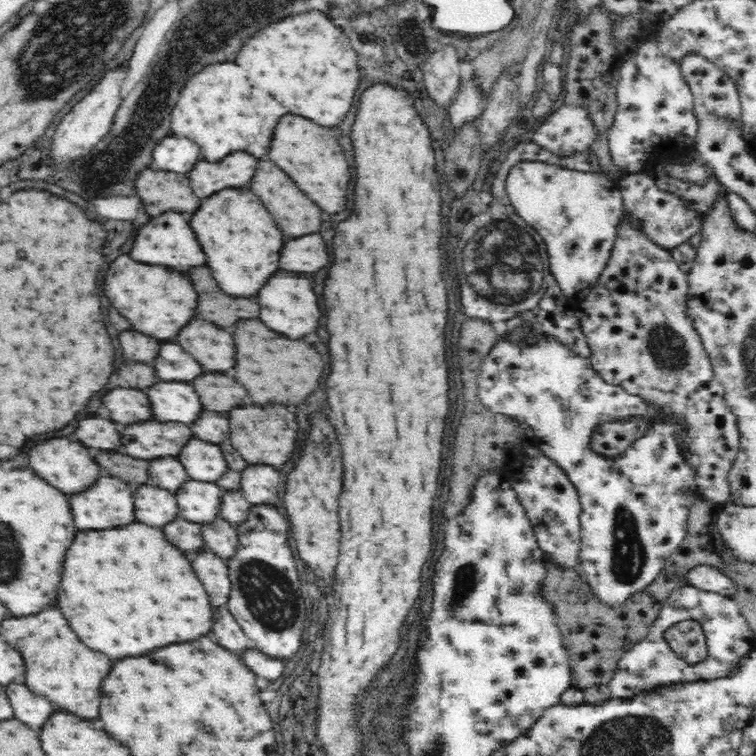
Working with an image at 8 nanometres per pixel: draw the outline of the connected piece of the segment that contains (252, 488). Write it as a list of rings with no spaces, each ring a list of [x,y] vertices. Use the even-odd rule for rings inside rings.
[[[250,466],[242,472],[242,494],[256,506],[268,506],[276,500],[280,472],[272,466]]]

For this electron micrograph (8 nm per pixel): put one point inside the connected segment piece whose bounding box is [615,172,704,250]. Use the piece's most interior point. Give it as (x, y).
(667, 222)

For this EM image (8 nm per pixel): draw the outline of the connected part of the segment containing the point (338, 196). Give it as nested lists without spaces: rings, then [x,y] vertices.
[[[288,114],[278,124],[278,134],[274,134],[274,150],[270,150],[270,160],[278,162],[278,166],[282,166],[282,170],[286,170],[296,180],[298,188],[304,190],[308,198],[314,200],[324,212],[340,214],[348,208],[350,184],[336,182],[346,182],[352,172],[342,146],[328,128],[322,128],[308,118]]]

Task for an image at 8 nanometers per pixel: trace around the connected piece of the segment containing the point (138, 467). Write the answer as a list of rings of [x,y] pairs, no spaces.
[[[98,450],[98,454],[94,454],[94,458],[98,458],[98,464],[102,468],[108,470],[110,476],[118,476],[126,482],[134,482],[134,484],[146,484],[148,480],[148,470],[150,470],[150,460],[136,460],[124,454],[116,454],[116,452],[104,452]]]

